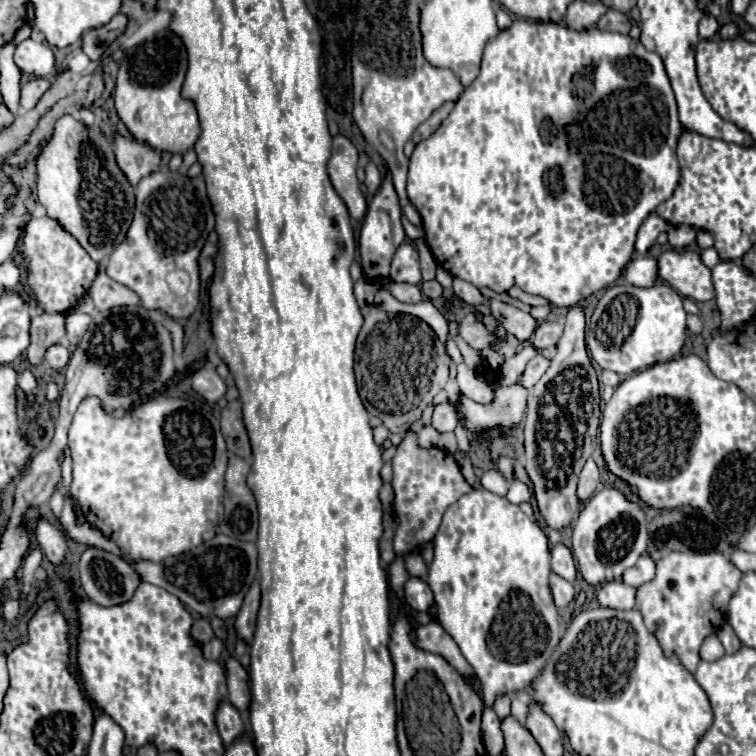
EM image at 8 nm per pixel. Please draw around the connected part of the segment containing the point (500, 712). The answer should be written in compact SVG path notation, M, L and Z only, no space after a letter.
M505 693L499 694L494 703L494 711L500 718L500 720L504 720L506 716L508 716L511 712L511 701L509 696Z

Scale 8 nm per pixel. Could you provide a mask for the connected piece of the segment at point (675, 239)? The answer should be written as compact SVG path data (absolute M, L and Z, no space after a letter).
M670 226L668 230L668 244L674 250L682 250L694 244L694 238L698 234L698 228L692 226Z

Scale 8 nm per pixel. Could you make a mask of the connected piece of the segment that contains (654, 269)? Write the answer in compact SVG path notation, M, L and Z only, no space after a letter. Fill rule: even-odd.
M636 256L626 266L624 276L632 286L654 286L658 280L658 260L652 256Z

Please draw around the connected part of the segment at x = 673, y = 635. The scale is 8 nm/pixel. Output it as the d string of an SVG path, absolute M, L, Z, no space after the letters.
M670 552L656 560L656 576L654 580L642 584L636 588L636 600L638 610L644 616L646 628L656 636L660 642L664 656L678 656L682 666L694 674L698 662L700 662L700 644L706 636L716 634L718 628L728 620L726 608L730 602L730 596L738 590L738 582L742 578L742 572L730 562L730 552Z

